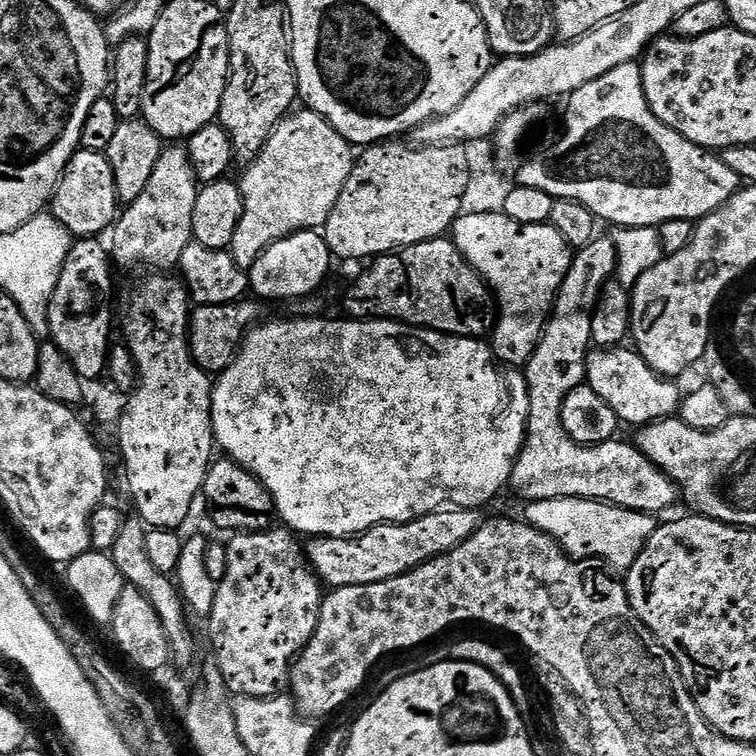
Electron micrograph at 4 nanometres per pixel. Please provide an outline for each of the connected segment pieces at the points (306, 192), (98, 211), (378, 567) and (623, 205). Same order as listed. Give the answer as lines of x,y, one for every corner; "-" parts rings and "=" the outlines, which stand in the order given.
311,110
293,111
278,122
278,126
270,134
266,146
254,158
252,163
243,169
244,177
239,177
240,193
244,203
242,222
238,222
238,230
234,230
234,242
230,249
234,262
245,270
254,266
266,250
274,242
286,238
295,232
311,232
323,229
330,218
330,210
334,210
334,202
338,202
338,194
342,194
342,186
346,178
350,178
354,163
354,148
349,144
330,122
326,122
318,113
=
80,148
70,158
50,201
50,215
66,226
74,238
100,238
116,223
122,205
118,198
118,186
114,186
114,170
103,152
91,152
=
445,506
417,520
379,524
356,536
314,536
306,544
308,567
316,573
321,585
329,589
386,582
454,550
454,546
462,546
462,542
480,528
480,515
475,508
=
633,62
622,66
614,66
614,70
610,70
610,74
602,74
602,78
594,78
594,82
586,82
586,86
574,90
572,95
567,97
565,104
568,105
564,108
564,133
549,148
534,153
521,166
518,183
522,186
534,186
534,190
546,190
546,194
550,194
557,200
578,202
589,208
596,215
597,221
604,223
605,220
606,223
612,224
611,226
616,228
637,228
638,226
656,228
671,220
699,222
703,216
708,216
711,212
720,208
742,187
742,181
738,178
738,174
734,174
734,170
730,170
730,166
726,166
719,155
713,154
709,149
698,148
694,142
682,138
682,134
670,130
670,126
666,126
657,118
654,110
650,110
650,106
646,102
644,87
640,81
639,63

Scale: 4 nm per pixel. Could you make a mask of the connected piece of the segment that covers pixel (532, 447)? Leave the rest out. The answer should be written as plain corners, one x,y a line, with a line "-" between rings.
597,235
588,246
579,249
573,255
572,265
558,290
556,302
544,326
544,333
523,369
522,378
528,384
528,425
524,431
524,445
521,446
518,458
512,466
510,488
513,488
524,502
576,496
580,500
599,500
635,512
661,514
660,512
666,511
675,500
678,500
676,483
639,452
635,443
579,444
568,437
562,426
562,402
566,394
570,394
570,390
574,390
586,380
586,361
593,347
590,322
592,312
596,309
596,299
599,298
604,285
615,275
616,247
607,235

